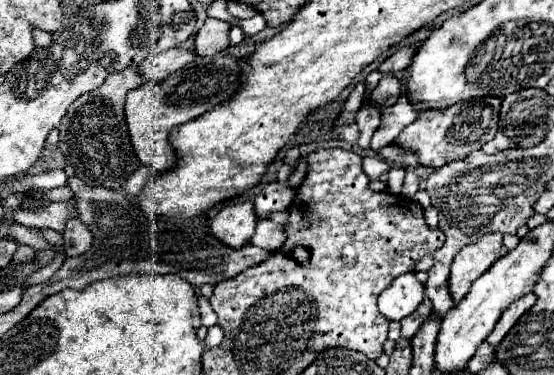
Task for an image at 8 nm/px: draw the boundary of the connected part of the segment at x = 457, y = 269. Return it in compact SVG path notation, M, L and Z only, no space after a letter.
M490 233L484 235L480 241L464 247L454 257L448 277L448 289L454 303L458 303L468 293L474 279L478 279L484 271L492 267L496 259L500 259L500 247L502 247L502 235Z

